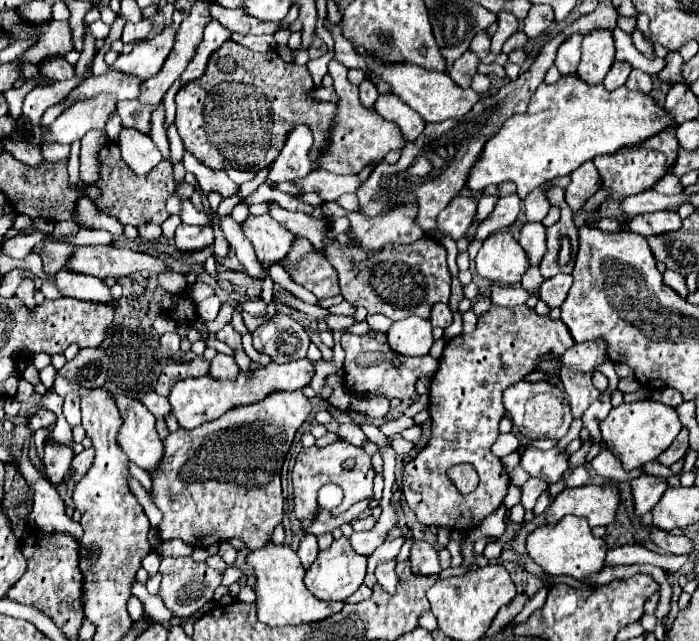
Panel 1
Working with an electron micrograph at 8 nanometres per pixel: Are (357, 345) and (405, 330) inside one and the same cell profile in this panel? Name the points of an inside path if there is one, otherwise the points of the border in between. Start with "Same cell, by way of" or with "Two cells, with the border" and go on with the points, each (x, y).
Two cells, with the border (386, 333), (387, 344), (390, 344), (390, 347), (399, 356), (403, 355), (410, 357), (421, 357), (429, 354)

